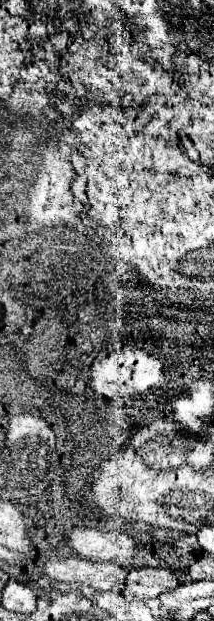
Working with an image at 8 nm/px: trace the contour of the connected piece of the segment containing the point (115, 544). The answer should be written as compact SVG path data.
M73 527L67 539L67 545L93 561L113 561L119 565L131 563L137 555L135 541L125 533L99 531L99 529L81 529Z

